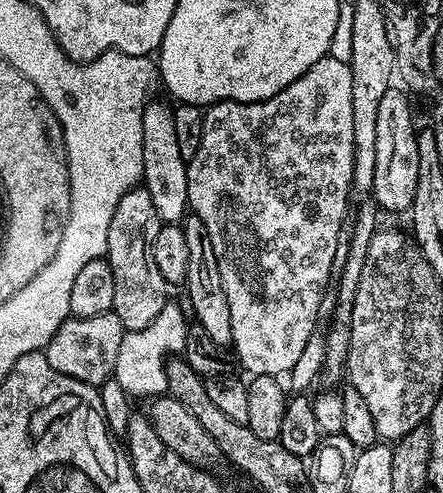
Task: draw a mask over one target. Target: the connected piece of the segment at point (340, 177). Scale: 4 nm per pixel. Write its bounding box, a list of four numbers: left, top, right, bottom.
[186,57,354,377]

